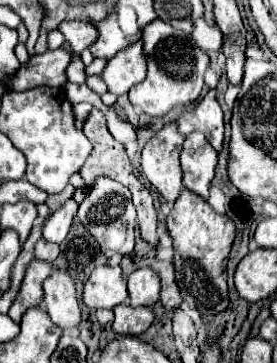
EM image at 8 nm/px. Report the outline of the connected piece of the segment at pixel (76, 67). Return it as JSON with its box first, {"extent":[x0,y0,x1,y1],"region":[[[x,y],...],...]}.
{"extent":[68,54,86,84],"region":[[[74,54],[76,56],[76,62],[72,62],[68,68],[68,80],[70,82],[74,82],[74,84],[86,84],[86,74],[84,74],[84,64],[82,64],[82,60],[80,60],[80,56],[78,54]]]}

